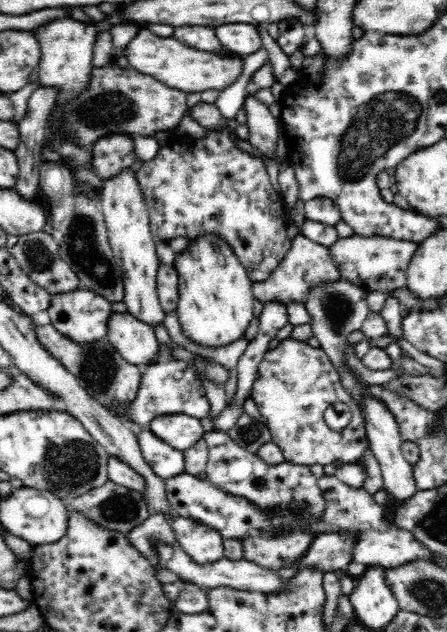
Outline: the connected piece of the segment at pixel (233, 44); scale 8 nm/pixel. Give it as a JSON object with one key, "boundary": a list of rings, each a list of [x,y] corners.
{"boundary":[[[222,24],[214,28],[222,46],[231,53],[249,55],[262,48],[262,42],[253,24]]]}

